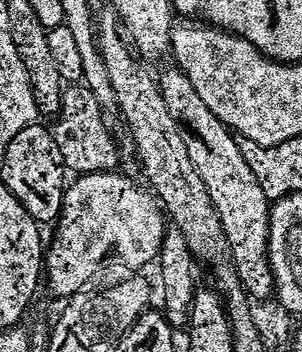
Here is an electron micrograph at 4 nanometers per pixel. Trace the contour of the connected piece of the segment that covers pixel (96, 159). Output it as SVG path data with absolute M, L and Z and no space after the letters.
M72 84L63 91L63 102L58 121L54 126L58 152L62 152L62 160L73 175L107 174L116 172L120 167L120 146L108 127L106 111L95 99L94 92L84 84Z

